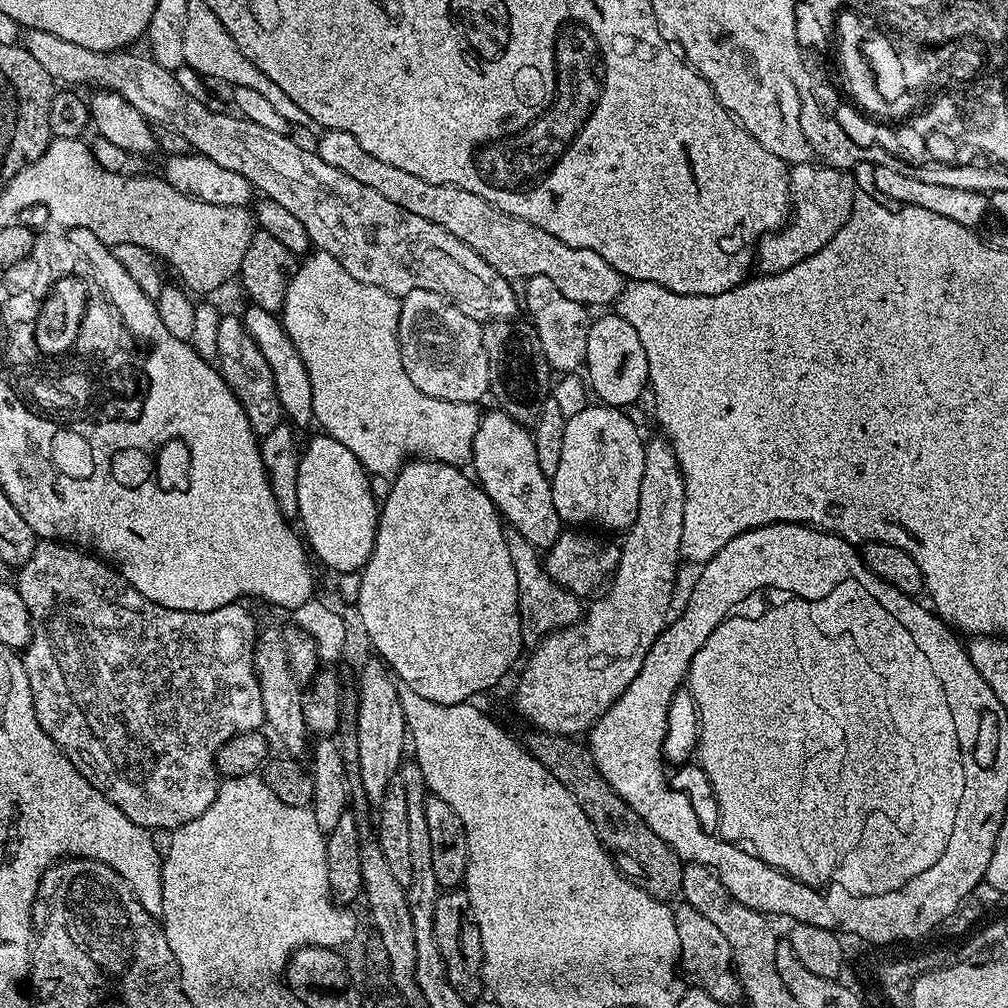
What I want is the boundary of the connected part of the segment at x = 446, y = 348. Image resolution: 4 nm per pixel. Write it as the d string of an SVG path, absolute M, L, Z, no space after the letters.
M414 290L400 300L398 342L402 354L402 366L410 374L410 382L446 402L476 404L489 395L488 359L484 345L484 329L481 321L470 318L458 310L445 296L430 290Z

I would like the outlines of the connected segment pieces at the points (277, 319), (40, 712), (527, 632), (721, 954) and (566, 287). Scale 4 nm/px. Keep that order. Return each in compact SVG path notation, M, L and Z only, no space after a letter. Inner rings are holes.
M248 306L242 312L242 319L250 338L262 350L262 356L266 362L270 362L270 372L274 374L274 386L278 390L278 402L282 406L285 417L297 429L303 430L309 423L313 423L314 417L314 394L310 386L310 374L304 365L299 350L296 348L296 341L288 337L288 331L284 328L281 317L275 312L267 312L255 306Z
M40 540L34 554L30 554L25 564L19 565L17 572L20 573L16 580L14 576L14 587L28 607L29 618L32 620L32 636L23 649L22 659L26 678L30 680L34 714L42 730L46 730L46 734L58 745L62 754L70 758L78 774L82 774L82 778L86 778L86 782L90 782L90 786L94 786L107 800L114 802L114 806L118 806L118 810L122 810L122 814L126 814L130 822L138 822L138 826L149 830L175 830L201 816L216 797L218 750L238 733L257 731L265 723L259 678L253 664L253 649L258 637L255 618L240 602L209 612L187 612L158 606L158 602L150 602L150 598L138 594L138 590L134 590L130 582L122 579L120 573L109 563L79 547L54 540Z
M505 527L504 537L518 579L519 629L525 647L533 648L549 633L566 625L576 624L583 616L581 599L562 587L556 580L546 576L539 551L513 528Z
M686 902L675 905L672 917L674 930L678 930L678 946L680 947L679 971L688 975L688 984L693 988L701 988L710 998L722 1002L725 1006L732 1006L737 999L741 999L740 980L736 977L732 962L730 942L722 935L722 930L710 922L700 911L694 910Z
M329 128L319 133L320 141L314 144L314 150L322 158L322 162L334 166L334 170L342 170L342 174L350 174L350 178L358 178L366 186L378 190L382 198L390 198L402 210L410 210L410 214L418 214L438 226L442 226L454 238L466 242L498 274L502 274L510 282L520 282L529 276L545 276L566 294L566 298L574 298L574 302L585 306L592 304L611 305L620 295L622 277L602 254L594 254L594 250L571 248L566 246L554 234L546 234L538 226L526 222L522 218L514 218L502 210L498 210L486 198L478 198L478 194L470 194L470 190L462 190L458 186L442 186L434 182L422 182L422 178L414 178L414 174L406 174L406 170L398 170L398 166L386 166L386 162L378 162L374 154L366 154L362 146L358 146L358 138L354 134L346 134L342 130Z

